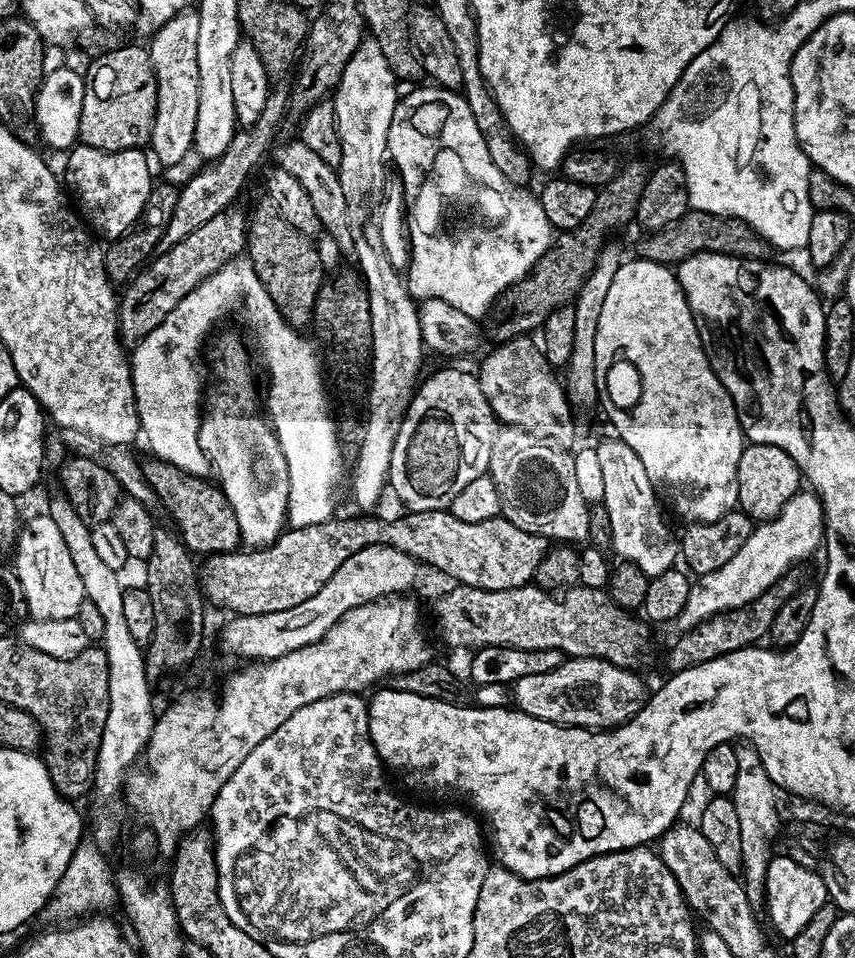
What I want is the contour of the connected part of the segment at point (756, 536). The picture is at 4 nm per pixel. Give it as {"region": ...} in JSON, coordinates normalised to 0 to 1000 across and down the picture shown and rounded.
{"region":[[[949,511],[932,514],[912,535],[903,543],[885,546],[881,550],[877,562],[873,564],[868,574],[849,587],[849,591],[840,591],[840,595],[830,595],[830,599],[814,601],[807,612],[807,624],[802,624],[802,633],[798,641],[793,641],[789,654],[796,661],[805,660],[823,647],[846,639],[873,633],[882,628],[905,608],[910,608],[929,592],[939,590],[954,575],[960,575],[966,564],[966,544],[964,527],[958,518]]]}

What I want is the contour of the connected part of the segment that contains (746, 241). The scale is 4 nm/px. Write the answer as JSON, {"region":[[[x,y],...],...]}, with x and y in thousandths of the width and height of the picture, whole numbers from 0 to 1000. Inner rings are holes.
{"region":[[[806,219],[798,228],[774,236],[770,240],[753,244],[749,251],[747,270],[770,273],[782,278],[793,278],[802,269],[812,265],[834,263],[835,265],[854,265],[855,267],[873,267],[881,271],[902,272],[905,266],[903,256],[896,254],[884,241],[860,230],[857,225],[841,225],[829,221]]]}

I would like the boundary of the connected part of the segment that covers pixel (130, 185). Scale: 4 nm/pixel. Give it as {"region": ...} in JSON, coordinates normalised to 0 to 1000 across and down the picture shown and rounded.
{"region":[[[90,149],[78,163],[84,171],[76,173],[73,184],[83,204],[88,208],[90,205],[95,215],[104,221],[101,230],[106,241],[118,247],[142,246],[164,227],[166,215],[171,215],[171,207],[175,207],[178,201],[180,187],[178,175],[173,172],[174,160],[168,154],[125,159]]]}

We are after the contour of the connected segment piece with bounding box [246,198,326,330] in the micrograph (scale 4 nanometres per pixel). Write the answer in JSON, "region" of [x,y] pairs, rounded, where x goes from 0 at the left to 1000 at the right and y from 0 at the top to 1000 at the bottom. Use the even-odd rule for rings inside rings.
{"region":[[[305,209],[305,213],[292,221],[288,266],[295,272],[302,290],[311,299],[330,332],[342,341],[356,344],[360,337],[366,337],[370,312],[380,294],[381,283],[373,272],[368,254],[344,240],[344,236],[339,236],[339,232],[330,228],[325,215],[320,215],[318,209]]]}

